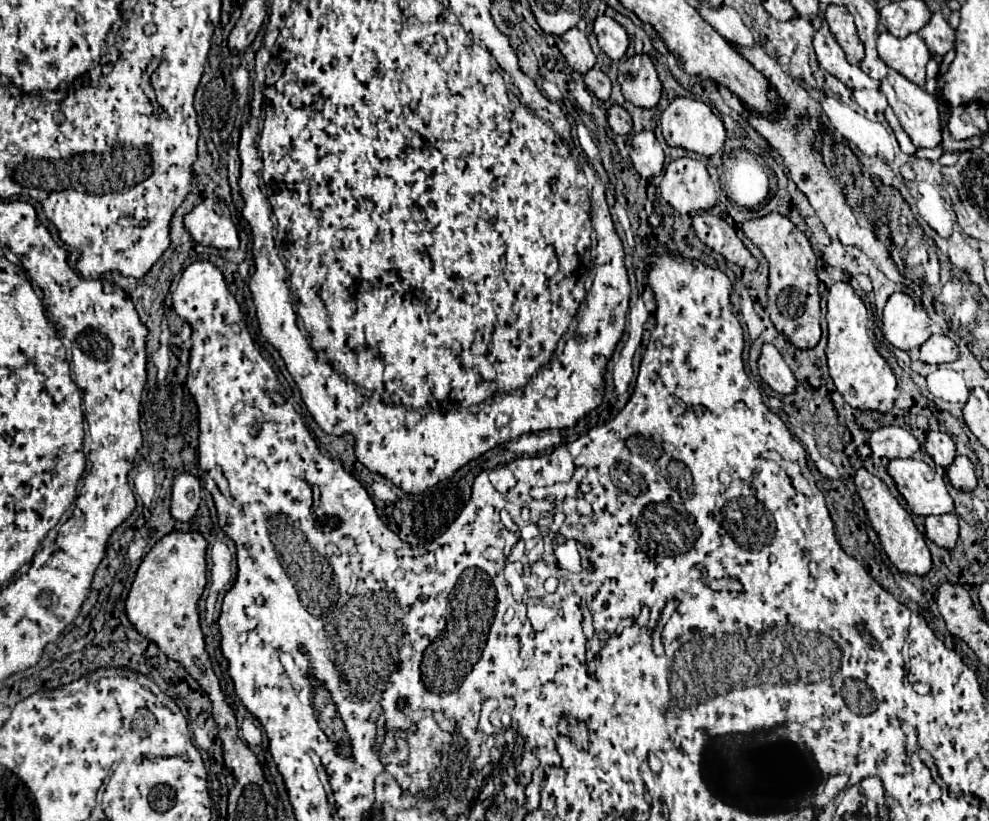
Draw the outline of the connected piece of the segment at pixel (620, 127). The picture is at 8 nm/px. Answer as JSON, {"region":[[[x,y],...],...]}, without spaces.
{"region":[[[612,105],[608,109],[608,125],[614,133],[618,135],[628,135],[632,131],[632,117],[628,115],[628,111],[620,105]]]}

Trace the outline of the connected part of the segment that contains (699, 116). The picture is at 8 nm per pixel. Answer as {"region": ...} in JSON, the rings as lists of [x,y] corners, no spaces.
{"region":[[[676,97],[674,101],[670,101],[670,105],[664,109],[660,117],[660,129],[670,147],[682,147],[702,157],[714,155],[724,145],[724,139],[726,139],[722,119],[716,117],[704,101],[698,101],[692,97]]]}

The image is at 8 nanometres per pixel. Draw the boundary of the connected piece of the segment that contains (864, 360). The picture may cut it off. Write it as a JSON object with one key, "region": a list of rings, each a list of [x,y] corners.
{"region":[[[836,283],[830,287],[826,319],[828,319],[828,347],[826,347],[828,369],[844,401],[850,407],[862,411],[864,409],[880,413],[892,411],[892,405],[898,397],[896,377],[868,337],[868,309],[864,301],[854,293],[850,283]]]}

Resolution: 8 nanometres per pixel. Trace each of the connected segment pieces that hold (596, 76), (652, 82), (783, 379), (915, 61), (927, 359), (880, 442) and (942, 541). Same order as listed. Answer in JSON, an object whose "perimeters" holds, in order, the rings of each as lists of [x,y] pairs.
{"perimeters":[[[[598,67],[590,69],[586,75],[584,75],[584,83],[588,87],[590,93],[594,93],[600,101],[606,101],[610,97],[610,79],[604,71],[600,71]]],[[[634,55],[618,67],[618,81],[622,95],[636,107],[656,107],[660,101],[662,85],[656,67],[648,55]]],[[[774,345],[762,347],[762,355],[758,359],[758,371],[772,391],[780,395],[792,395],[796,391],[796,377]]],[[[882,31],[878,35],[878,55],[888,67],[896,69],[906,79],[924,87],[926,63],[930,59],[930,51],[918,33],[898,39],[892,37],[892,33]]],[[[934,333],[922,347],[920,347],[920,361],[928,365],[950,363],[958,359],[958,347],[946,335]]],[[[880,427],[870,437],[870,449],[880,459],[910,459],[920,449],[920,443],[902,427]]],[[[930,515],[926,517],[926,535],[944,549],[954,549],[958,541],[958,517],[948,515]]]]}

